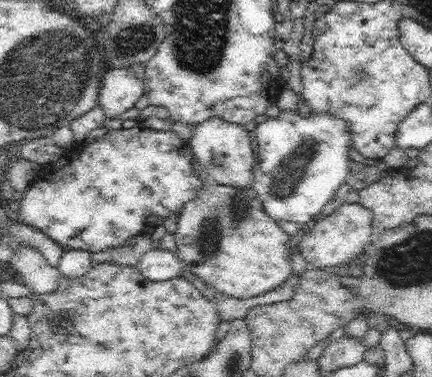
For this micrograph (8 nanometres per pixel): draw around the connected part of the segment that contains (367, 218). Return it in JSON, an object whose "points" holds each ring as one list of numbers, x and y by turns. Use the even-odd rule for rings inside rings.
{"points":[[360,202,345,203,329,214,324,214,309,229,299,243,302,256,310,267,328,268,349,262,357,254,363,254,363,247,378,233,373,219,373,210]]}

